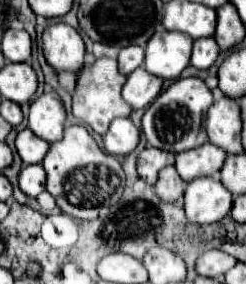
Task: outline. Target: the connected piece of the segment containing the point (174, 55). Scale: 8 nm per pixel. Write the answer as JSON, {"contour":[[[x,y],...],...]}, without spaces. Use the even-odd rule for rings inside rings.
{"contour":[[[159,30],[145,48],[145,70],[153,76],[175,80],[191,60],[193,40],[189,34]]]}

